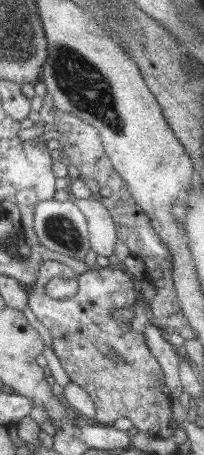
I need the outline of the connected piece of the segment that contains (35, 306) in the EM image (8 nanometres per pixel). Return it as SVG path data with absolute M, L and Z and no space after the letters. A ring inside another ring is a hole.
M46 260L40 262L36 279L34 280L34 283L31 285L31 290L28 293L27 305L30 308L30 311L36 317L36 319L42 324L43 332L45 334L48 334L48 336L50 337L52 341L50 348L58 358L60 366L67 374L69 382L77 384L77 386L83 388L83 390L85 390L85 393L89 396L89 399L93 402L93 405L95 406L94 418L97 421L97 423L99 423L99 425L113 427L113 423L115 422L115 420L124 417L125 419L129 419L129 421L131 421L131 424L133 424L133 430L136 431L137 429L139 433L142 433L147 437L159 437L161 439L167 439L173 435L173 432L175 432L176 424L173 422L173 418L171 418L171 397L166 388L166 385L164 384L164 374L162 373L160 364L156 361L156 358L150 353L148 346L145 344L144 336L141 333L133 330L130 322L128 323L122 321L121 319L118 319L115 315L112 315L110 313L112 312L112 310L122 310L122 308L130 308L130 306L132 306L138 299L140 299L137 288L138 284L134 281L132 275L129 274L121 266L89 268L84 273L77 275L74 273L74 270L69 265L63 264L62 261L57 262L52 260ZM57 275L62 276L63 278L75 277L76 281L78 282L78 290L76 291L75 296L65 300L55 300L53 298L49 298L45 294L44 284L47 282L47 280Z

